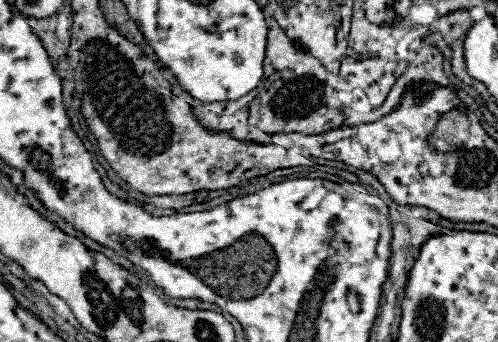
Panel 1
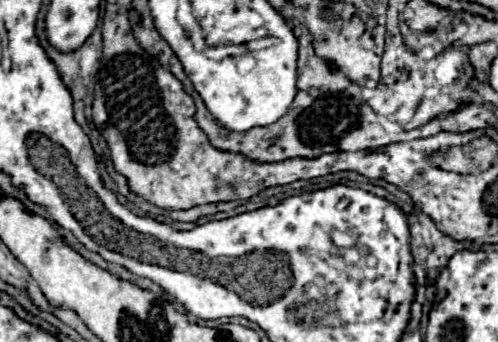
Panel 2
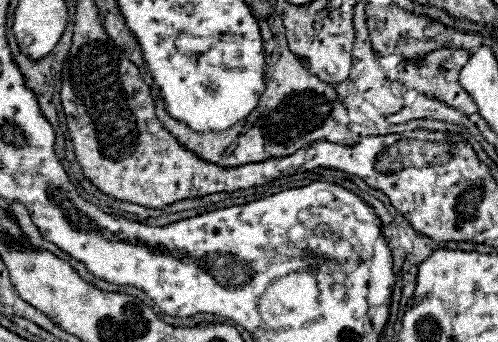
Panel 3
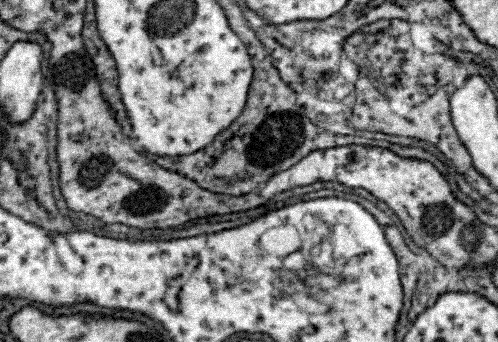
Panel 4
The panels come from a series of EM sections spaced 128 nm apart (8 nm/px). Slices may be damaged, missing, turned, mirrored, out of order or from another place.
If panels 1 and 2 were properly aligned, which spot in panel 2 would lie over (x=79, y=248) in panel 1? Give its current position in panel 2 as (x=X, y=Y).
(x=98, y=255)

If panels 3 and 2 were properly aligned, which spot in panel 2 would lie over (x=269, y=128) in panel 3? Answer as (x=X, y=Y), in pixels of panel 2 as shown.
(x=296, y=138)

